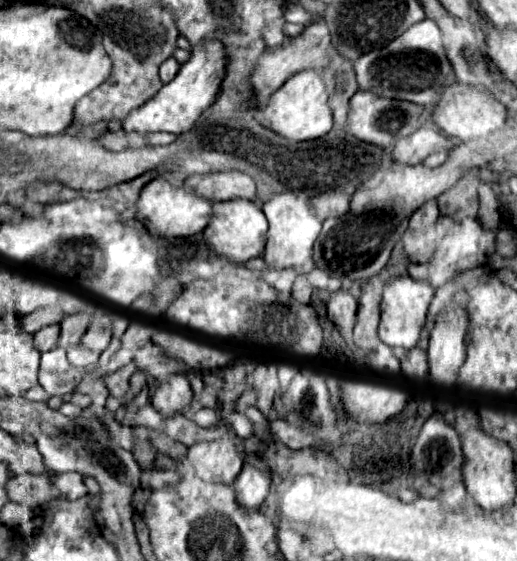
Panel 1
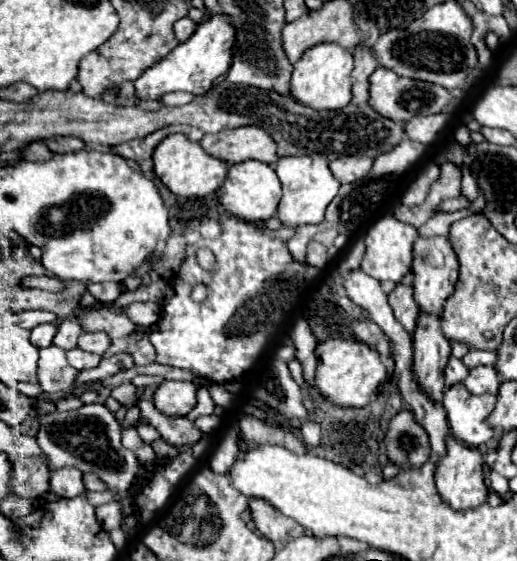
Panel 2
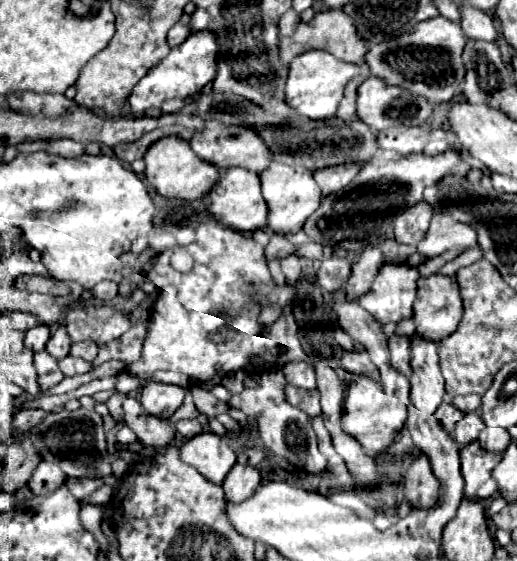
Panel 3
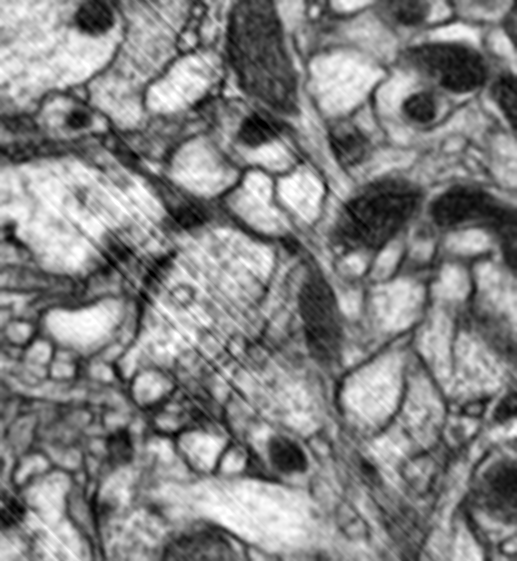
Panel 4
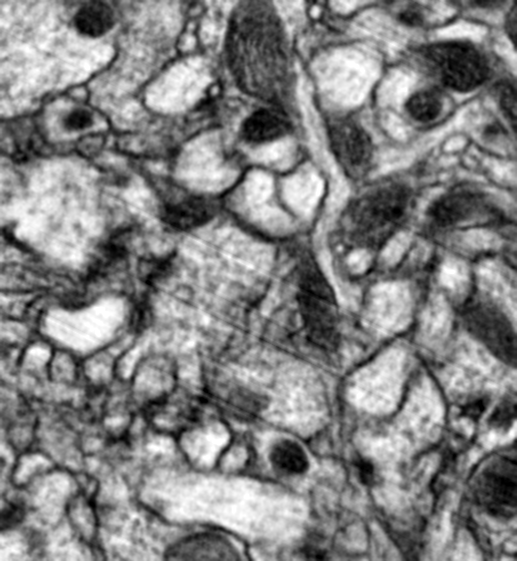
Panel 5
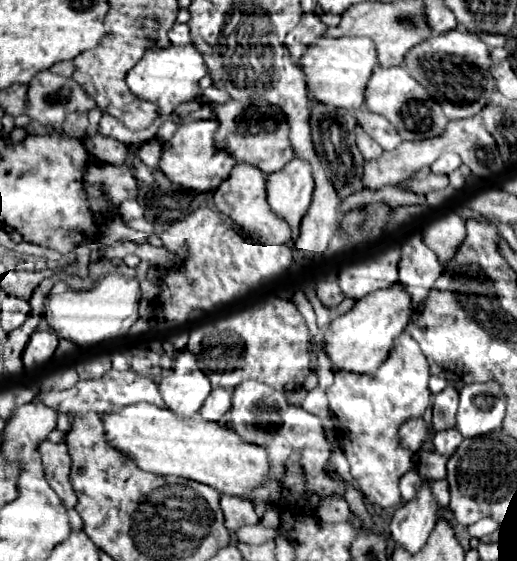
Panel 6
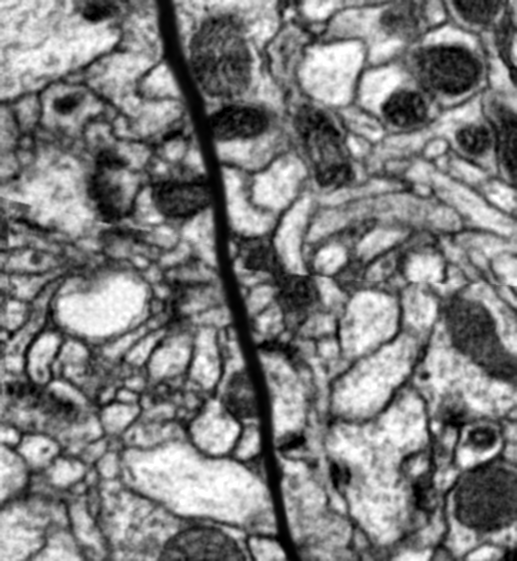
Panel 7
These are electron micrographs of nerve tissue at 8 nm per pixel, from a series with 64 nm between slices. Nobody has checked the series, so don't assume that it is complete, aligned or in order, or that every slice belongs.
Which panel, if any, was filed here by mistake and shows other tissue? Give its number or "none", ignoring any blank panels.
none

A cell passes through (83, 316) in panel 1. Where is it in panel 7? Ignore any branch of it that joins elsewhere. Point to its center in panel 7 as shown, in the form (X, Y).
(41, 353)

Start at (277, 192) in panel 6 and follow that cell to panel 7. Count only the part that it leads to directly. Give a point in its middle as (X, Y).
(276, 189)

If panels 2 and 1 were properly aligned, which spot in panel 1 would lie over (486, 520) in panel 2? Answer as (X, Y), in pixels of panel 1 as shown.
(516, 524)

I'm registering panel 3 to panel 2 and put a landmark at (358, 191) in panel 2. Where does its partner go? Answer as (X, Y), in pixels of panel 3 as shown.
(336, 203)

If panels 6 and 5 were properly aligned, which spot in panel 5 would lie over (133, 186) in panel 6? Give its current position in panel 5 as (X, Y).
(150, 197)

